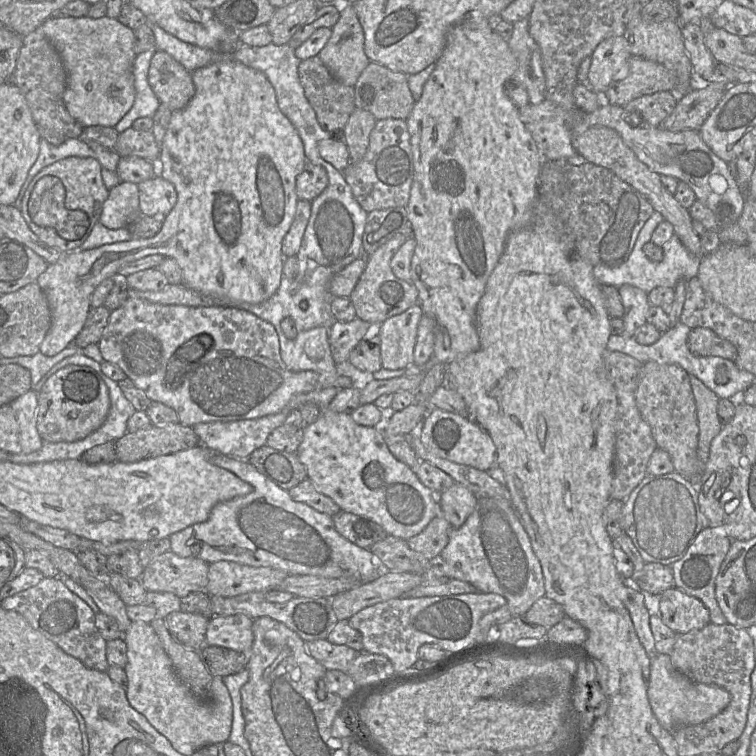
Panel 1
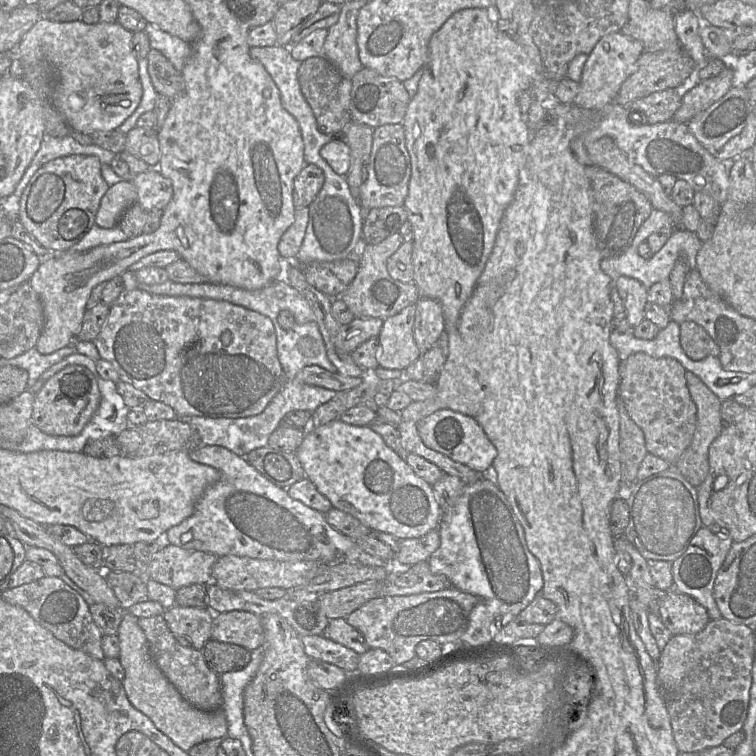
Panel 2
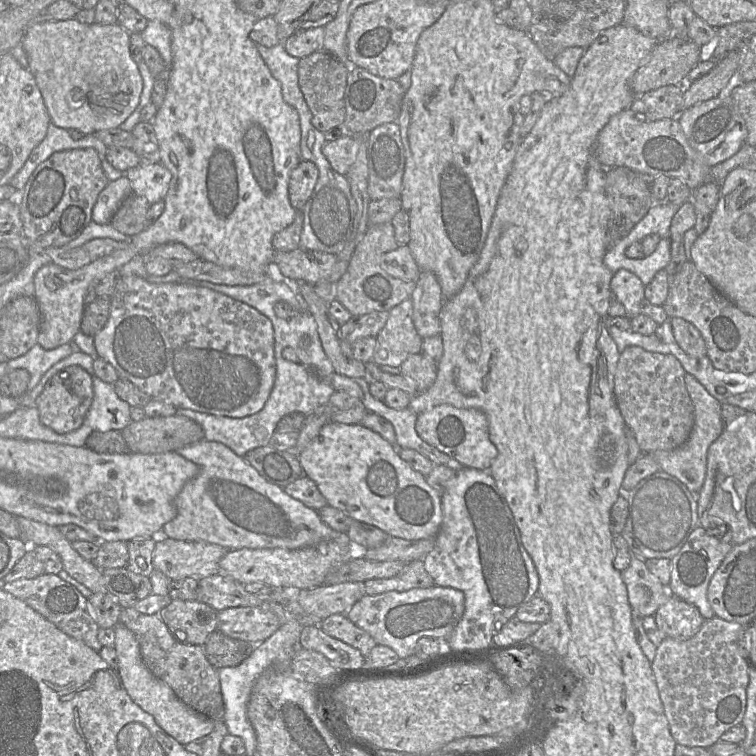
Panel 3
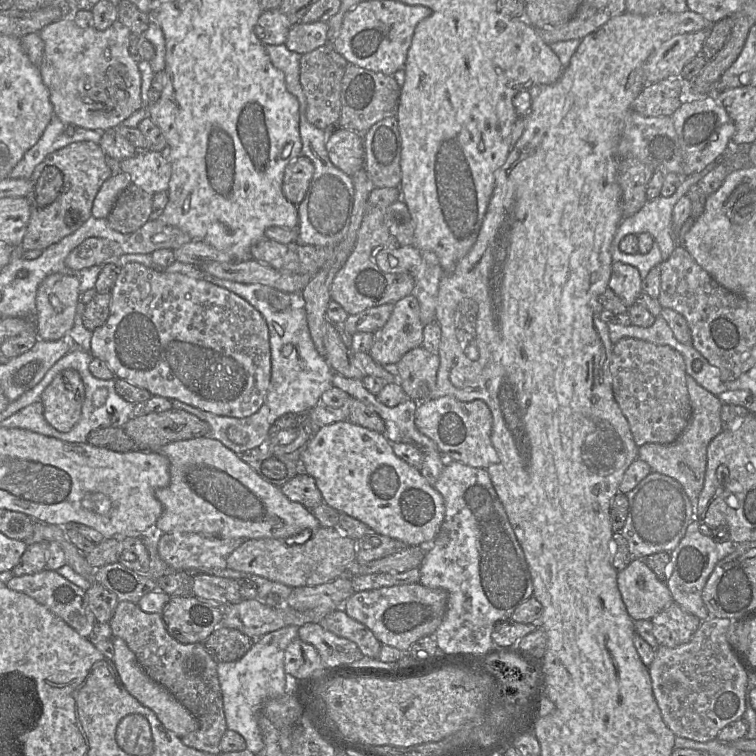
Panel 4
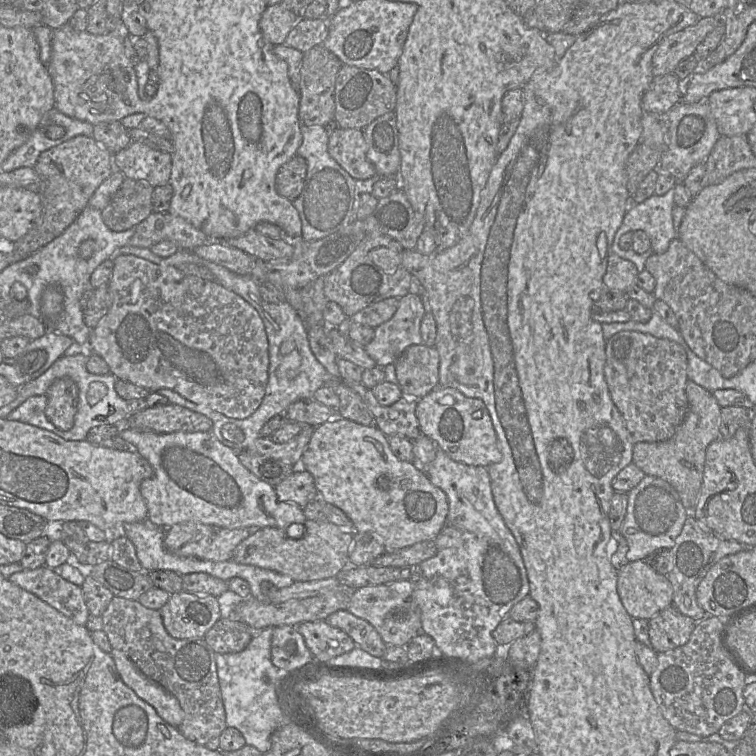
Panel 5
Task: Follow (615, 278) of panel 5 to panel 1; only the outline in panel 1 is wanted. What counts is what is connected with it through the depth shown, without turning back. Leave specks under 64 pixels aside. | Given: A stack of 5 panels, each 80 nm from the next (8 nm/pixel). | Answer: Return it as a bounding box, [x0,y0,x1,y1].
[618,285,650,337]

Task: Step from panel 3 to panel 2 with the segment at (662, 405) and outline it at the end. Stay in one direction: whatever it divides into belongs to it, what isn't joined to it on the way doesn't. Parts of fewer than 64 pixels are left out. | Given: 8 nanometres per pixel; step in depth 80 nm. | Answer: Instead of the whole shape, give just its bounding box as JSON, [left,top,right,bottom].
[618,352,697,465]

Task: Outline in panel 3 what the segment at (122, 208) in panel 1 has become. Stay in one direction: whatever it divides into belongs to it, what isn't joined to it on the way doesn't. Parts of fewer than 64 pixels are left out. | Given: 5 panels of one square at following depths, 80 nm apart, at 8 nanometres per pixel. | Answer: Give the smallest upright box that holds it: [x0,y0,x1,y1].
[92,175,132,224]

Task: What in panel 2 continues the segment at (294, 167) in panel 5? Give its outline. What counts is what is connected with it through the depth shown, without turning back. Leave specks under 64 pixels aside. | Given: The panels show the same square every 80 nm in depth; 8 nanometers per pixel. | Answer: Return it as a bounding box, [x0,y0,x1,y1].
[293,164,324,209]

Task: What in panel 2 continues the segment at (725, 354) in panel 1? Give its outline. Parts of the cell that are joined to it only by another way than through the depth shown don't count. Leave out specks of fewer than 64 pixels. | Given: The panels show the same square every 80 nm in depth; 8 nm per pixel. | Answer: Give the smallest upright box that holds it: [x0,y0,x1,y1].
[679,321,719,360]

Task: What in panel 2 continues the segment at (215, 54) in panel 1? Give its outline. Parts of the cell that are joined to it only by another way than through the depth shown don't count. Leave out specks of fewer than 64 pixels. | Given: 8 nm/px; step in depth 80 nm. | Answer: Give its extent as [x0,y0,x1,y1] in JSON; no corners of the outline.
[144,22,192,72]

